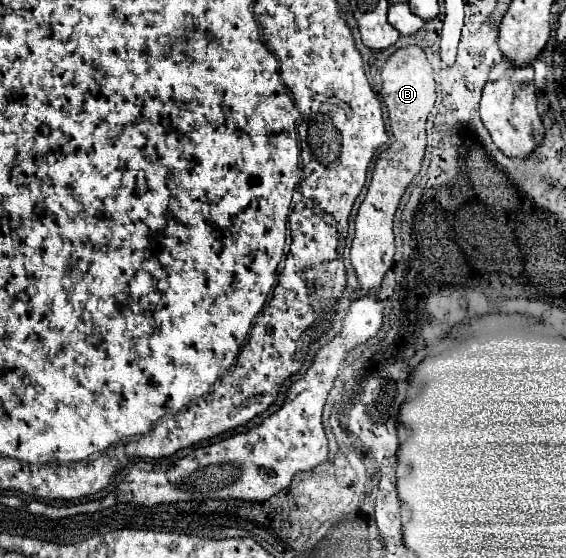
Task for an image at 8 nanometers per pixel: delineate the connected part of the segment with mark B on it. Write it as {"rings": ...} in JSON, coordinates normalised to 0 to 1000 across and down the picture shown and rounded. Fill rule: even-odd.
{"rings":[[[719,82],[684,104],[677,129],[673,176],[687,201],[694,258],[670,280],[648,351],[627,391],[627,427],[620,470],[634,498],[634,527],[663,527],[680,487],[694,477],[694,387],[723,326],[740,312],[751,276],[751,219],[769,186],[769,143],[761,115],[740,82]]]}

